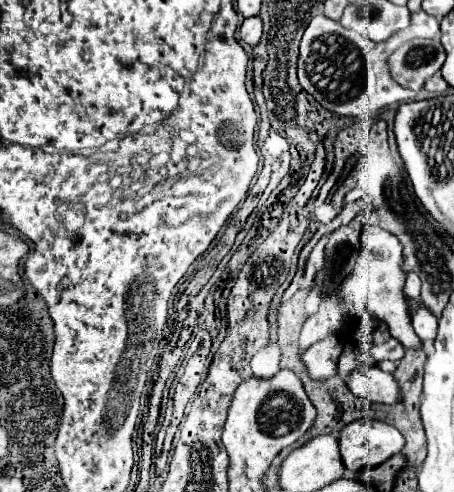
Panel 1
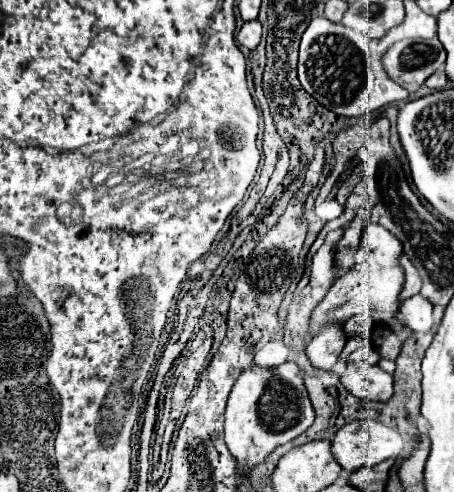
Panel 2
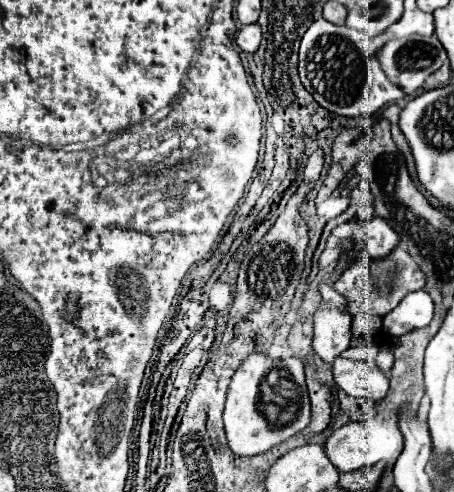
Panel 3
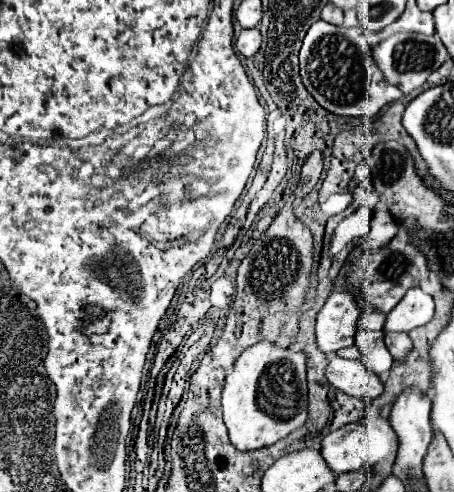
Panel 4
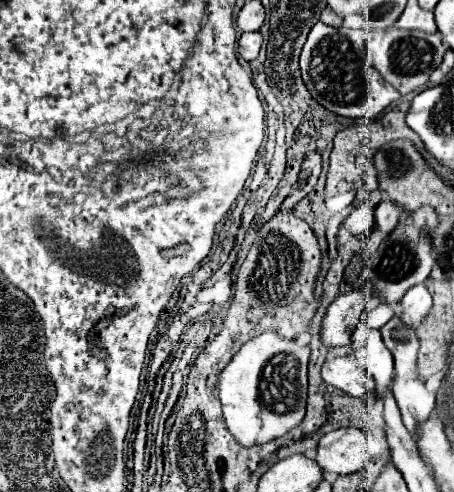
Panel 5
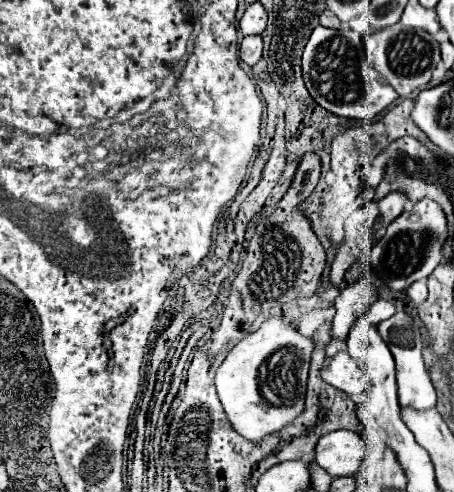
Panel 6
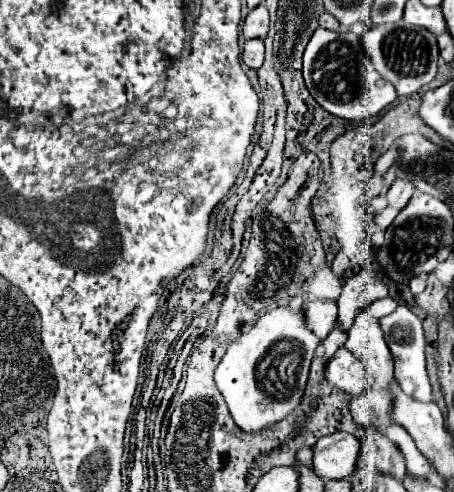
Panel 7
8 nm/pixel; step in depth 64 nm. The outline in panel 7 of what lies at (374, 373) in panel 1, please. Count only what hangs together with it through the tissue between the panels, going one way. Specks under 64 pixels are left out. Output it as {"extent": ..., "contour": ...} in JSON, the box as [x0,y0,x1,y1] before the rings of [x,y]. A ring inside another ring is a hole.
{"extent":[324,348,370,396],"contour":[[[340,348],[332,356],[332,360],[326,362],[324,376],[326,376],[328,384],[348,392],[350,396],[364,394],[370,384],[364,364],[356,356],[352,356],[346,348]]]}

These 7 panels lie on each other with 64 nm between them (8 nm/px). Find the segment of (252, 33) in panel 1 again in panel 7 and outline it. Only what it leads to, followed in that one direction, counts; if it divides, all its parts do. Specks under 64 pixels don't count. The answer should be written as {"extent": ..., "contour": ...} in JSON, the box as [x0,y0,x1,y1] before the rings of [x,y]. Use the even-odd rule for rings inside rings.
{"extent":[242,38,264,68],"contour":[[[260,38],[256,40],[246,40],[244,50],[242,50],[242,60],[248,68],[260,68],[264,62],[264,42]]]}

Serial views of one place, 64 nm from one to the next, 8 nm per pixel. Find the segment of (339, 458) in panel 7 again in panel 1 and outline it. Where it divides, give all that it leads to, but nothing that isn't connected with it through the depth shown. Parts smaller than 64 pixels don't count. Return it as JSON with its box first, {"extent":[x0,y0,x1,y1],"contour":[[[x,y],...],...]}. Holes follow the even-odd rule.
{"extent":[340,418,404,474],"contour":[[[368,418],[354,420],[348,426],[344,426],[342,432],[340,432],[340,454],[342,454],[342,462],[354,474],[362,472],[364,468],[380,466],[390,456],[398,454],[402,448],[404,448],[404,436],[394,426],[390,426],[386,422],[380,422],[380,420],[368,420]]]}

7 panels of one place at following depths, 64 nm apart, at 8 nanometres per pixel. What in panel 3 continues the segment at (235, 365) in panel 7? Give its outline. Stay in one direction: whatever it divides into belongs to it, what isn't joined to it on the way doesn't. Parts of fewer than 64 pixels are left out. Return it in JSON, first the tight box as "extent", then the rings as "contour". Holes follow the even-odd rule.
{"extent":[224,354,310,456],"contour":[[[252,354],[236,370],[224,408],[228,446],[236,456],[264,454],[290,436],[302,432],[310,422],[310,398],[304,382],[304,364],[298,358],[270,360]]]}

